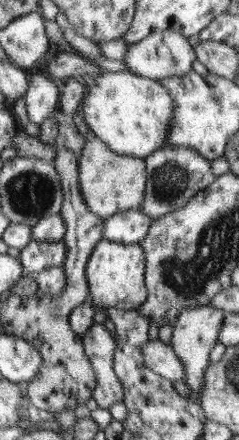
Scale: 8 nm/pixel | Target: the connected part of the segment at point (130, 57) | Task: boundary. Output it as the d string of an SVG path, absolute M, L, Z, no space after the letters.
M172 30L157 31L129 46L124 60L133 74L143 75L153 80L163 80L172 76L181 76L192 70L196 61L195 49L182 32Z

